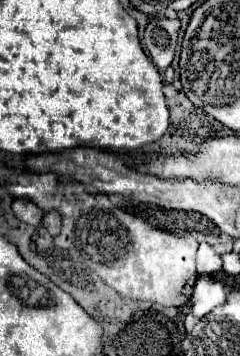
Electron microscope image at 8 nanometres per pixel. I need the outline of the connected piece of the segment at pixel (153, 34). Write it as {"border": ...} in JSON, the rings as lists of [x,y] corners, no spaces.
{"border":[[[152,17],[144,29],[144,47],[160,71],[164,71],[174,59],[178,29],[180,19],[166,17]]]}

